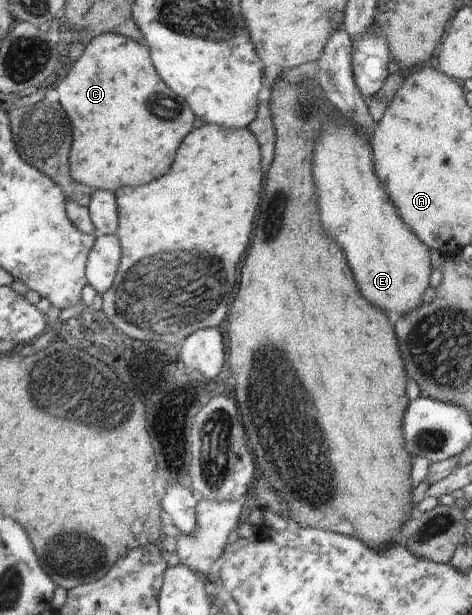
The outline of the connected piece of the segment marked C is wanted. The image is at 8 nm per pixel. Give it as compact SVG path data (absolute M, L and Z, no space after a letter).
M119 34L92 38L82 55L53 88L46 90L50 103L59 102L73 126L68 157L70 177L94 190L116 192L120 187L140 187L170 171L184 137L194 130L195 116L190 105L173 93L158 77L149 49Z

